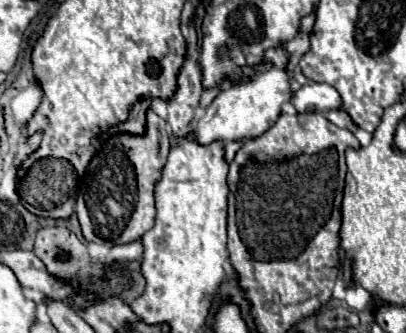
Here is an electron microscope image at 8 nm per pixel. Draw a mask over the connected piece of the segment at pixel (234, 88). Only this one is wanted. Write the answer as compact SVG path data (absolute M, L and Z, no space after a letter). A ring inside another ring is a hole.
M272 47L268 51L264 51L262 63L272 63L272 67L268 71L262 73L254 73L250 77L246 77L246 81L238 81L238 83L224 83L222 91L216 95L216 99L210 103L210 107L206 109L204 117L196 123L196 137L198 143L208 145L212 141L244 141L244 139L252 139L262 135L268 127L272 127L276 123L276 119L280 117L282 105L292 101L292 89L290 89L290 73L288 73L288 53L286 47Z

